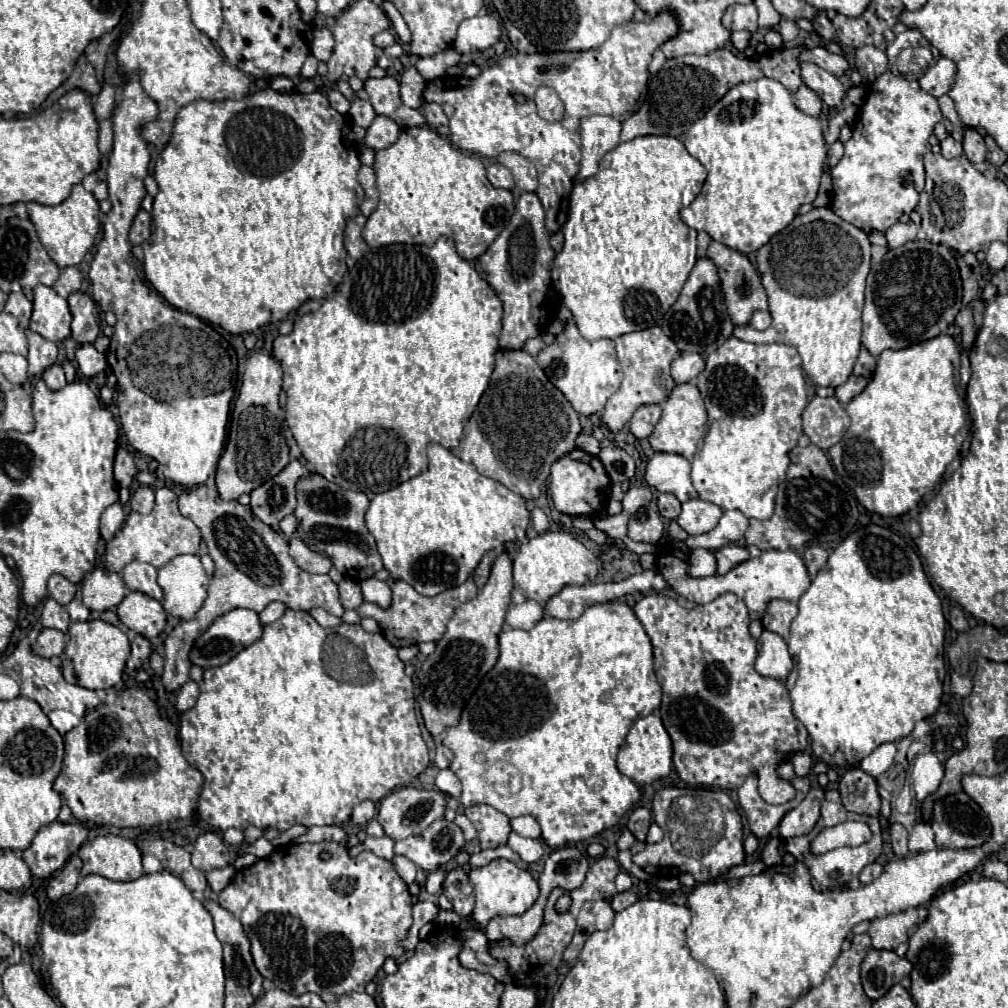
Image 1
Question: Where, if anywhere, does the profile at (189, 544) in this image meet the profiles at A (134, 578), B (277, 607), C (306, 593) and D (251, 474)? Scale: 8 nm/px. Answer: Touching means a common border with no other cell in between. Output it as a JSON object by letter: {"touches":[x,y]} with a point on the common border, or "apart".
{"A":{"touches":[142,562]},"B":"apart","C":{"touches":[188,517]},"D":"apart"}

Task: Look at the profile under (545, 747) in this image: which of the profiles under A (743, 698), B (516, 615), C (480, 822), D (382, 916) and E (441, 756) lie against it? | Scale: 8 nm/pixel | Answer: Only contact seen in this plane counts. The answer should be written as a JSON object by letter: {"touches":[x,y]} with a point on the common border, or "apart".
{"A":{"touches":[653,656]},"B":{"touches":[529,628]},"C":{"touches":[490,806]},"D":"apart","E":{"touches":[450,750]}}

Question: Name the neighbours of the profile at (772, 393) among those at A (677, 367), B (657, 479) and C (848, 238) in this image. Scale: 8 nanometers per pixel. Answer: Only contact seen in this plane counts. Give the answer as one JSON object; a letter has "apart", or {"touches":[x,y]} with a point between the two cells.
{"A":{"touches":[703,370]},"B":{"touches":[691,480]},"C":{"touches":[777,342]}}

